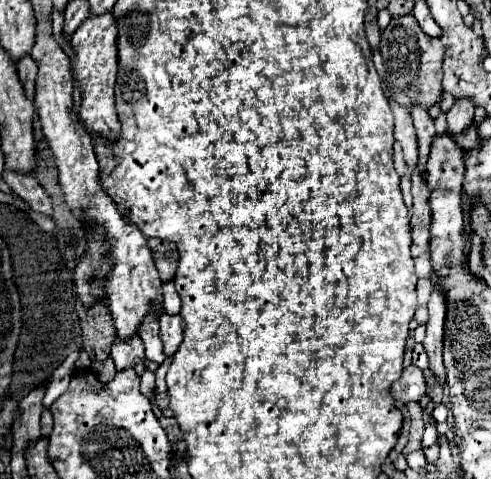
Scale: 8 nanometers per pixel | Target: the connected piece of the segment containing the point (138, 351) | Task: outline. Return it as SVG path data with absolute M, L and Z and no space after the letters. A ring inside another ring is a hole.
M116 336L116 342L112 344L112 360L116 362L116 368L122 370L126 366L134 366L144 358L144 342L140 336L130 336L130 338L120 338Z

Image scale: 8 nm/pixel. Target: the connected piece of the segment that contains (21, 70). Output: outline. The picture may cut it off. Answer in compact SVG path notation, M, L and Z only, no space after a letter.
M24 56L20 62L18 62L18 76L20 76L20 82L26 90L26 96L30 100L34 100L34 90L36 90L36 74L38 74L38 66L34 62L32 56Z

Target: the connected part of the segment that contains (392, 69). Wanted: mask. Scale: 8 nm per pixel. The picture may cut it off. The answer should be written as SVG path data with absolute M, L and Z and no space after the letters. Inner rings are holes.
M412 14L390 20L386 30L382 32L380 52L386 64L386 82L398 104L410 108L414 102L420 102L424 108L432 108L440 100L444 44L440 42L440 38L424 34Z

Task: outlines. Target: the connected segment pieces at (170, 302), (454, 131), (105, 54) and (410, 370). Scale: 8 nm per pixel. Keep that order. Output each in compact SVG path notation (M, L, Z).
M168 280L168 282L164 282L162 284L162 306L164 306L164 310L168 312L168 314L178 314L180 312L180 298L178 298L178 294L176 294L176 290L174 290L174 282L172 280Z
M456 100L452 110L446 114L448 116L448 134L452 138L464 134L464 130L472 124L474 116L474 106L470 100Z
M114 12L90 14L78 26L76 34L72 34L70 42L76 50L76 56L72 58L72 70L76 72L82 92L80 120L90 132L94 130L104 138L114 140L120 134L120 122L114 110L114 84L118 74L118 20Z
M414 364L404 368L402 376L392 384L392 394L400 402L422 400L422 396L426 394L426 380L424 380L422 370Z

